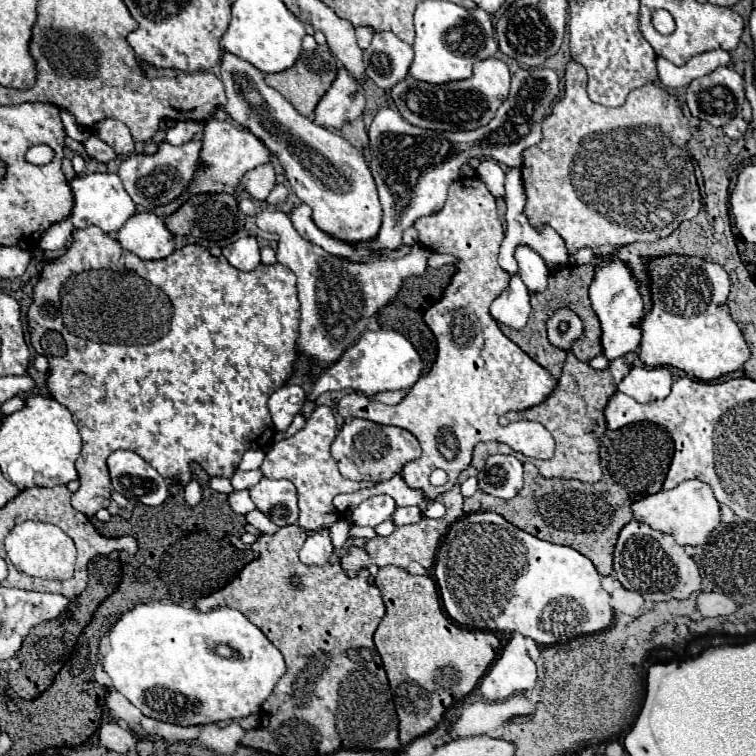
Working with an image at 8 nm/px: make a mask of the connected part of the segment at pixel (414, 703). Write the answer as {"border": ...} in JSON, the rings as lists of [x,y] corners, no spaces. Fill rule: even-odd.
{"border":[[[384,566],[376,574],[376,586],[382,592],[386,614],[374,632],[374,644],[394,696],[400,720],[398,740],[400,746],[406,746],[414,738],[430,732],[450,704],[474,690],[496,660],[501,645],[492,632],[468,630],[454,624],[442,612],[436,584],[428,576],[412,576],[404,568]],[[434,632],[438,632],[440,638],[434,638]]]}

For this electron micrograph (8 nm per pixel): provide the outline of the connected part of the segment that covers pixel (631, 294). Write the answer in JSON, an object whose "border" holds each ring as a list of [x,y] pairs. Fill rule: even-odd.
{"border":[[[582,248],[576,254],[572,254],[570,264],[592,264],[596,268],[594,282],[590,284],[590,302],[602,326],[600,344],[602,344],[604,358],[616,360],[628,352],[634,352],[640,342],[638,322],[644,316],[644,304],[642,304],[640,294],[636,292],[636,282],[630,278],[628,268],[618,260],[608,260],[608,258],[594,254],[594,250],[590,248]]]}

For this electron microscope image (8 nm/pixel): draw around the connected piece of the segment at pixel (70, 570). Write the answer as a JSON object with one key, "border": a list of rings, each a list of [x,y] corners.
{"border":[[[46,522],[16,524],[12,532],[6,536],[6,554],[20,572],[36,578],[68,580],[74,574],[74,558],[76,558],[74,542],[54,524],[46,524]]]}

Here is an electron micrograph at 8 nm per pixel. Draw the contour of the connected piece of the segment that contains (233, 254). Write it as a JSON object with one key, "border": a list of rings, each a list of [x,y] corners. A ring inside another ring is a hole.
{"border":[[[244,236],[222,250],[228,262],[238,270],[254,270],[260,264],[260,248],[254,236]]]}

